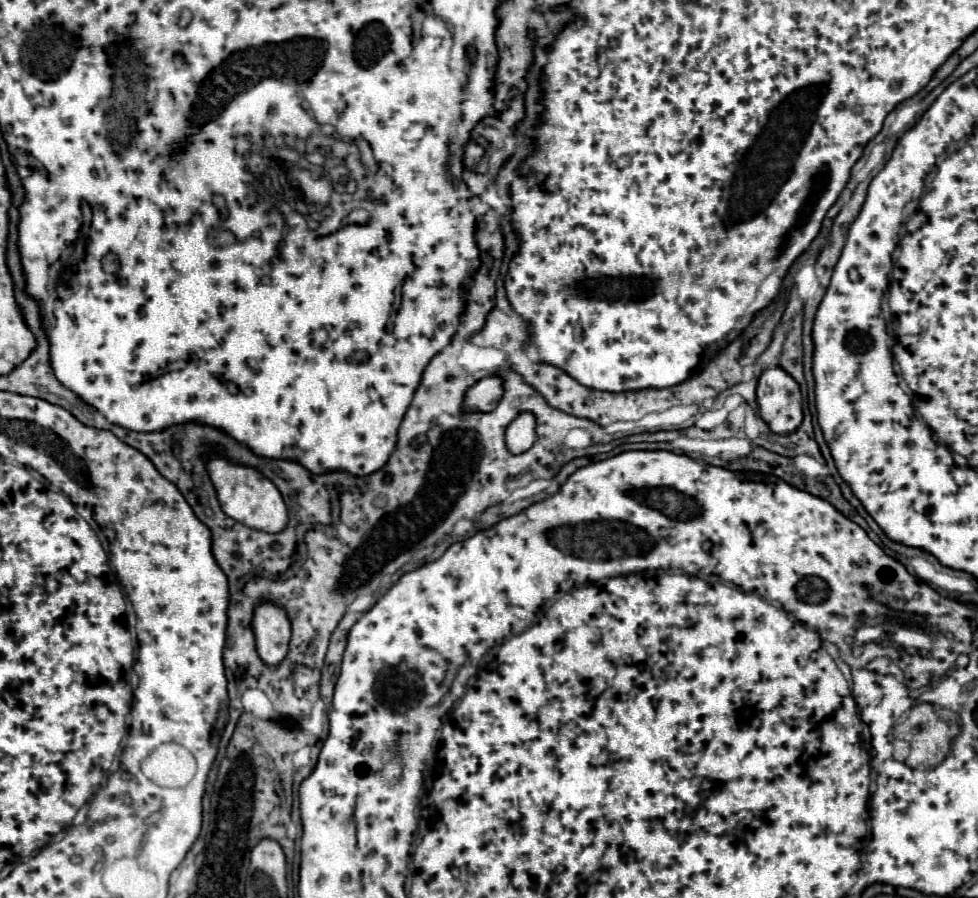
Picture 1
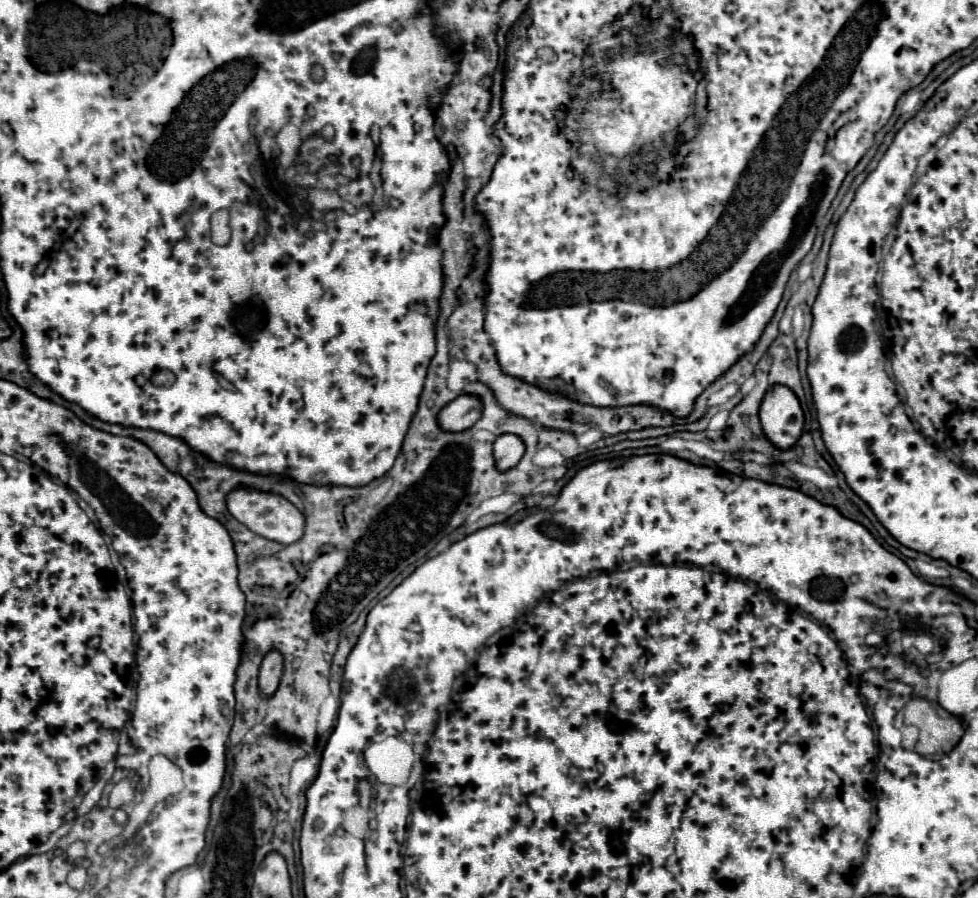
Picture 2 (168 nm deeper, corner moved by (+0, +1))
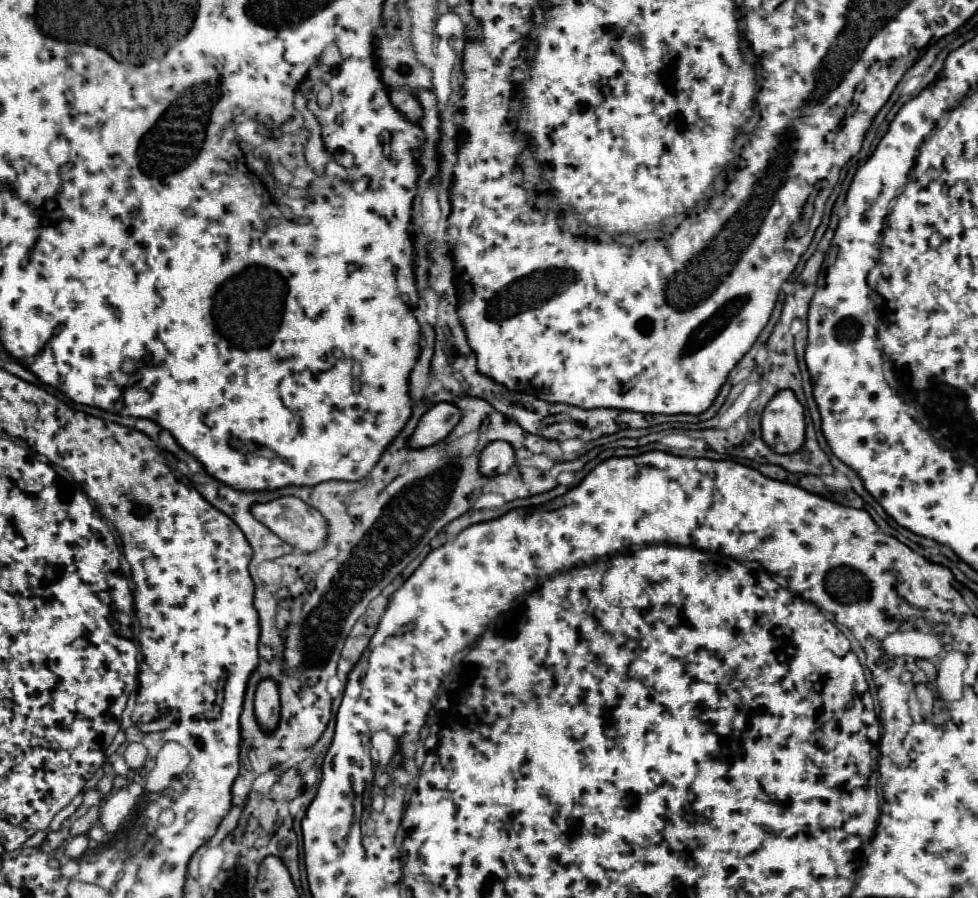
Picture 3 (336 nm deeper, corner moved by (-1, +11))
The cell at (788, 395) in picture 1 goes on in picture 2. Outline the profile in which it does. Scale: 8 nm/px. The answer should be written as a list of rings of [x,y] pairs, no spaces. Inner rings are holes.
[[[774,384],[760,404],[760,422],[774,446],[794,446],[804,426],[804,412],[796,394],[788,386]]]

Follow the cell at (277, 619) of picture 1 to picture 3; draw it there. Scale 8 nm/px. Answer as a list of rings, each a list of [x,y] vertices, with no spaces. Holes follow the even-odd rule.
[[[261,680],[255,692],[255,716],[263,732],[273,732],[279,726],[279,688],[273,680]]]

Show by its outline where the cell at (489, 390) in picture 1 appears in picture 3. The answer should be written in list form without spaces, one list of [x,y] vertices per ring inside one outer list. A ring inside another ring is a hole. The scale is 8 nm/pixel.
[[[447,402],[433,404],[419,420],[415,432],[407,440],[407,446],[413,450],[419,450],[419,448],[429,448],[443,442],[447,434],[455,428],[459,418],[461,418],[461,410],[453,408],[453,404],[447,404]]]

